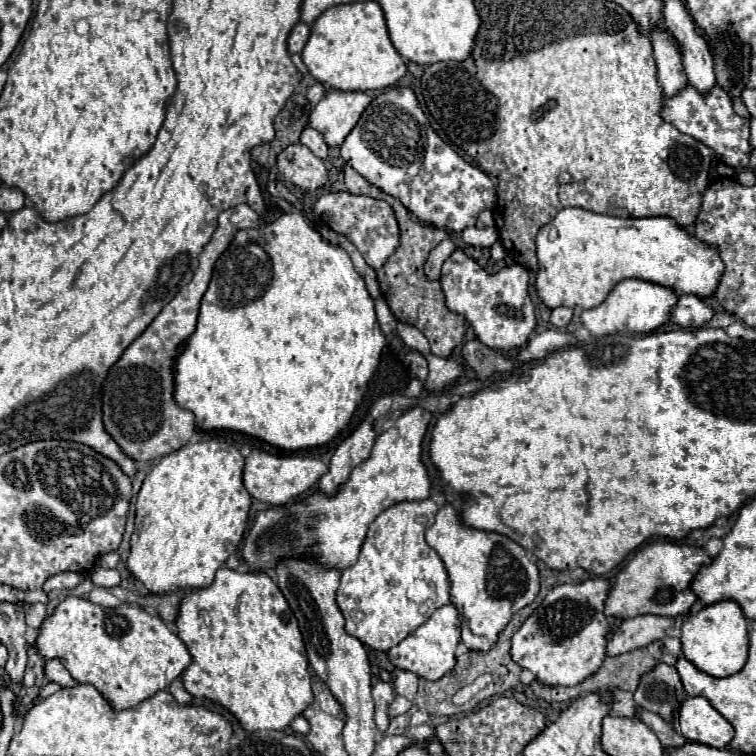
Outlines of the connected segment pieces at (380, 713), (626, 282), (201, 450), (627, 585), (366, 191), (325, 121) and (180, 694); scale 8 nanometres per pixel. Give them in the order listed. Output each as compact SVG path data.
M377 681L373 685L373 701L375 701L375 723L379 727L379 739L383 737L383 731L389 725L389 717L387 717L387 707L391 705L391 701L395 699L395 691L393 685L387 681Z
M623 279L615 285L615 289L607 295L607 299L601 305L583 311L581 321L595 337L621 333L627 329L633 333L651 333L669 321L671 309L677 305L677 299L679 295L671 287L663 287L643 279Z
M209 439L197 445L189 443L179 451L161 457L145 477L135 503L137 517L127 569L151 593L169 593L181 587L209 587L215 579L215 571L225 565L231 553L235 553L237 545L243 539L251 507L251 495L243 485L243 467L245 459L237 447L221 439Z
M655 541L641 547L635 557L617 573L615 583L605 601L605 615L615 619L629 619L637 615L661 615L677 617L687 615L697 601L689 583L701 565L709 565L711 557L703 549L693 545L679 545L673 541Z
M345 167L343 173L345 173L345 185L347 185L347 191L349 193L353 193L353 195L369 195L369 197L375 197L375 199L383 199L395 211L395 217L397 217L397 223L399 223L399 233L401 233L401 243L395 249L395 253L389 257L389 261L383 265L383 273L377 273L379 289L383 293L387 305L391 307L393 315L399 321L417 327L429 339L429 345L431 345L431 353L433 355L449 357L451 351L463 341L463 335L465 335L465 317L447 309L445 295L443 295L443 289L441 289L439 279L435 279L435 281L433 279L427 279L425 277L425 271L423 271L423 267L427 263L427 257L429 257L429 251L437 243L441 243L443 239L449 237L447 231L437 229L433 225L423 225L417 219L413 219L409 215L409 211L395 197L391 197L391 195L383 193L381 189L377 189L375 185L371 185L355 169Z
M333 89L311 111L309 125L325 135L329 147L341 145L369 103L371 95L365 91Z
M179 677L169 685L169 693L171 693L171 695L173 695L181 705L189 705L191 699L193 699L193 697L185 691L185 687L183 687L183 683L181 683Z

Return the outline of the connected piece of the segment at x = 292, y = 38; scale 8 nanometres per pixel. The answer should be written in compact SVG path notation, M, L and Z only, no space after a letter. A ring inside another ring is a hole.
M297 23L293 27L293 31L291 31L291 35L289 35L289 41L287 41L289 53L291 55L293 53L301 53L305 43L307 43L307 39L309 39L309 35L311 35L311 27L307 23Z

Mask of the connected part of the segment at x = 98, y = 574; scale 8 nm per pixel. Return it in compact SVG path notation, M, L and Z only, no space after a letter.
M97 567L95 573L91 575L91 581L99 587L117 587L121 583L121 575L117 569L105 569L105 567Z

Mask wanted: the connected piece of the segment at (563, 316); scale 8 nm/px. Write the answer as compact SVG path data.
M557 307L551 311L551 325L555 325L557 329L565 329L569 325L573 317L573 309L569 307Z

